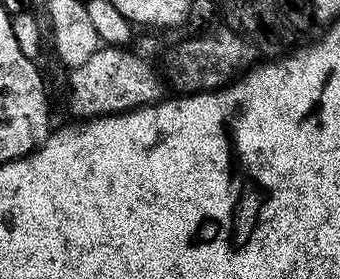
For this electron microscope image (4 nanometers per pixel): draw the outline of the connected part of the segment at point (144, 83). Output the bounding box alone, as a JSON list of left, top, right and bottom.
[68,45,165,119]

